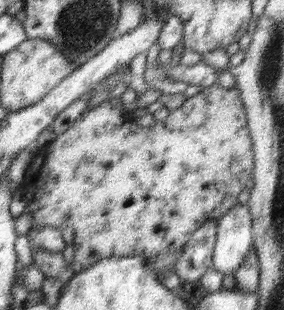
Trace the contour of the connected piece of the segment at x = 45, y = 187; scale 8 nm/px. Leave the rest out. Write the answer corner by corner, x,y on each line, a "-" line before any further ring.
213,83
209,86
201,86
200,91
193,97
188,98
181,106
173,111
165,120
156,121
153,126
133,126
131,120
125,118
125,111
121,99
107,99
103,103
91,108
77,118
73,124
63,134
47,143
42,149
37,149
34,160
31,162
24,181
21,185
27,198
27,209
33,216
33,230
39,230
44,226
52,226
61,231
64,228
74,228
75,255
73,258
73,269
75,273
83,272
92,264
104,258
112,256
122,257
137,255
159,256
159,276
161,272
171,272
174,260
180,255
180,252
187,244
190,236
205,222
219,221
227,211
233,209
238,203
238,196
246,188
247,181
252,178
254,166
254,154
251,138
249,138
249,129
247,128
245,105
240,97
240,92
235,86
225,88
219,83

